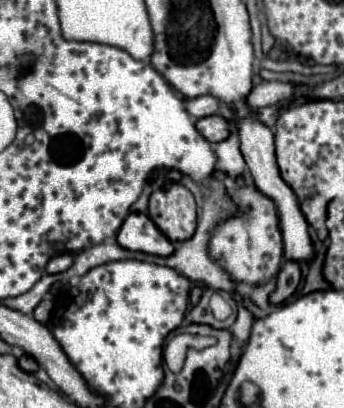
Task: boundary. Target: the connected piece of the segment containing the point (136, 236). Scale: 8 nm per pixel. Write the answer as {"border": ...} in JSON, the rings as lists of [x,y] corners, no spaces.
{"border":[[[132,212],[120,226],[116,240],[126,250],[170,256],[174,254],[174,244],[154,226],[154,222],[146,214]]]}

